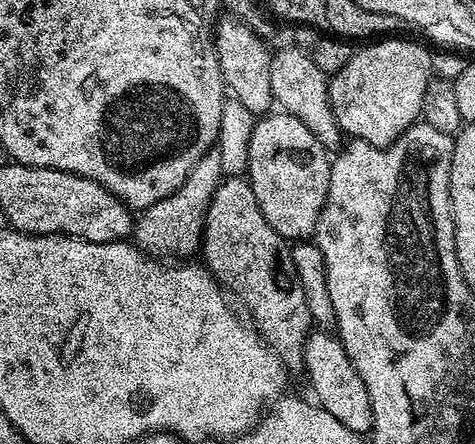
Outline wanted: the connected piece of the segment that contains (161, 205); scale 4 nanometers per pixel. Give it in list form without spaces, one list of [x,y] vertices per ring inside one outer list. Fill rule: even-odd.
[[[216,148],[210,149],[204,153],[202,160],[190,168],[190,176],[182,180],[182,188],[178,188],[166,200],[158,200],[158,204],[150,204],[150,208],[139,211],[138,217],[134,222],[134,242],[146,254],[151,254],[161,260],[188,260],[193,257],[192,254],[201,249],[204,241],[204,221],[210,200],[214,192],[218,189],[226,175],[223,172],[221,157]]]

